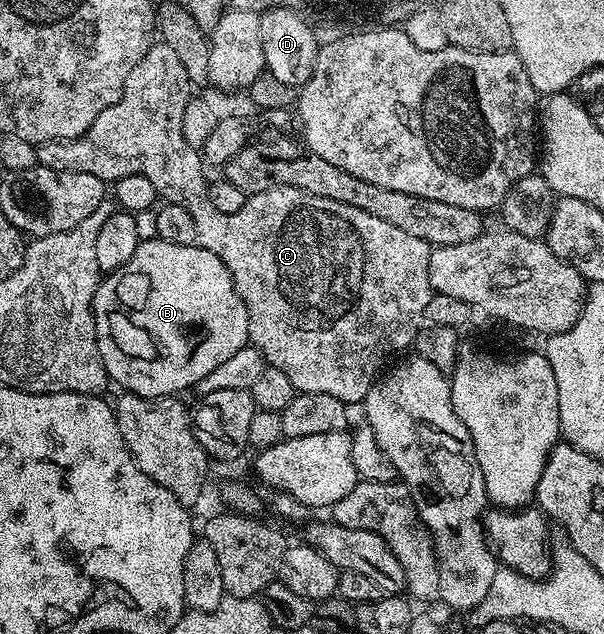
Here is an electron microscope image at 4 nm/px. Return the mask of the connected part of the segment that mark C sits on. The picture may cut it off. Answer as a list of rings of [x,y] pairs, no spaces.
[[[161,42],[151,44],[148,54],[144,54],[144,58],[140,58],[140,62],[136,62],[132,74],[128,74],[128,78],[124,82],[124,90],[118,101],[112,106],[108,106],[108,110],[104,110],[104,114],[100,114],[100,118],[96,118],[96,122],[92,122],[92,126],[88,126],[88,130],[83,136],[77,136],[74,140],[53,140],[47,144],[37,145],[39,165],[48,170],[92,174],[92,178],[100,178],[107,182],[128,178],[128,174],[144,174],[144,178],[148,178],[148,182],[152,182],[152,186],[156,186],[159,197],[165,203],[184,206],[184,210],[188,210],[188,214],[192,214],[192,222],[196,222],[198,247],[216,254],[216,258],[220,258],[220,262],[224,262],[234,283],[234,289],[237,290],[238,297],[242,299],[250,315],[248,318],[249,343],[262,352],[267,365],[281,370],[299,393],[332,394],[346,405],[363,403],[368,390],[374,381],[379,379],[380,373],[383,371],[382,363],[385,362],[386,356],[392,355],[393,352],[404,351],[409,344],[411,347],[418,339],[419,331],[424,324],[422,319],[424,306],[428,306],[432,295],[428,278],[431,245],[408,234],[405,230],[400,230],[400,226],[392,226],[392,222],[386,222],[384,218],[376,218],[376,214],[368,214],[368,210],[360,210],[356,206],[336,202],[332,198],[320,198],[316,194],[308,194],[304,188],[293,188],[292,186],[269,188],[263,192],[247,195],[244,214],[220,214],[220,210],[216,210],[216,206],[212,206],[210,184],[208,179],[206,180],[205,170],[207,171],[207,169],[204,167],[203,157],[200,155],[199,149],[188,146],[188,142],[184,142],[182,123],[184,122],[184,106],[188,106],[188,102],[192,98],[190,88],[192,88],[192,82],[188,78],[188,70],[184,70],[180,57],[172,51],[172,46]]]

